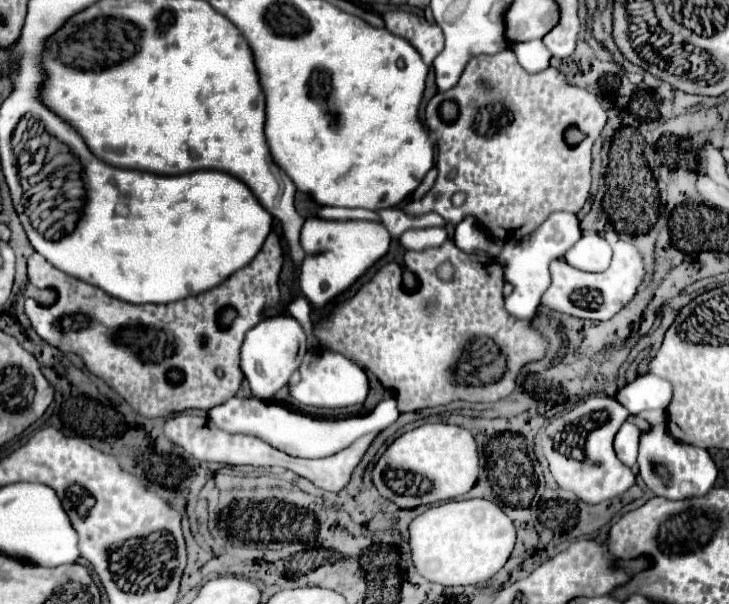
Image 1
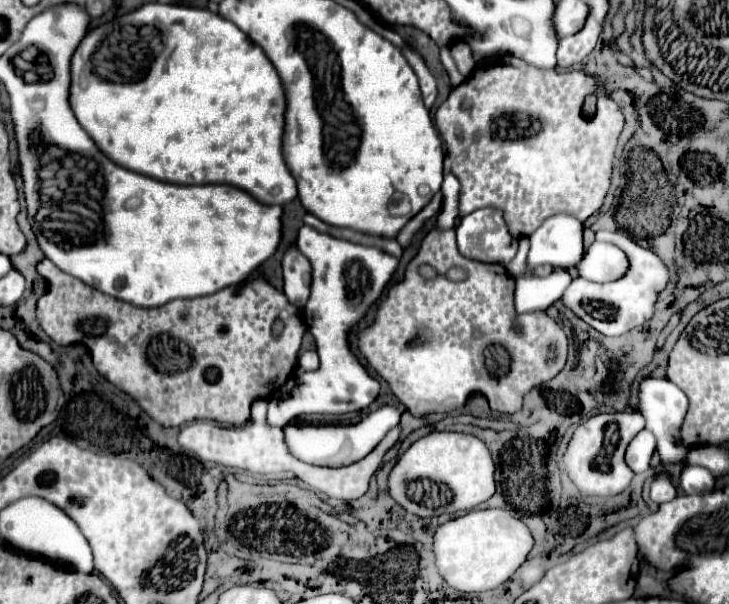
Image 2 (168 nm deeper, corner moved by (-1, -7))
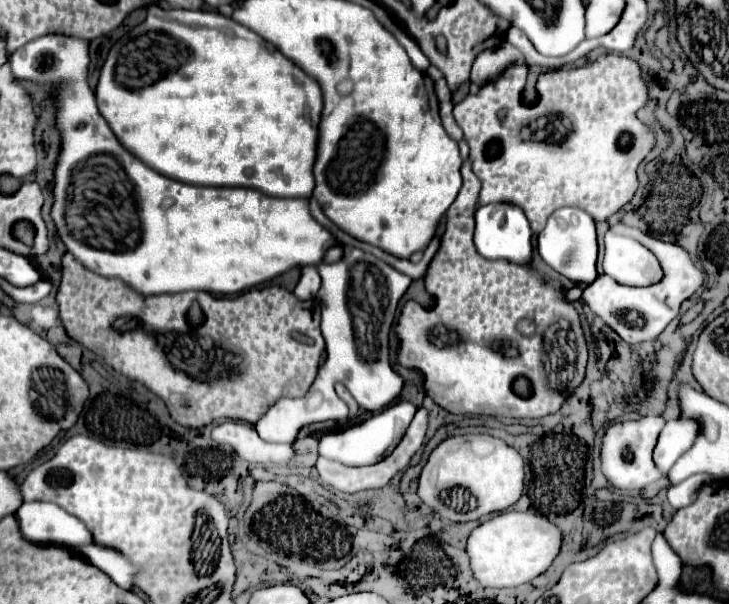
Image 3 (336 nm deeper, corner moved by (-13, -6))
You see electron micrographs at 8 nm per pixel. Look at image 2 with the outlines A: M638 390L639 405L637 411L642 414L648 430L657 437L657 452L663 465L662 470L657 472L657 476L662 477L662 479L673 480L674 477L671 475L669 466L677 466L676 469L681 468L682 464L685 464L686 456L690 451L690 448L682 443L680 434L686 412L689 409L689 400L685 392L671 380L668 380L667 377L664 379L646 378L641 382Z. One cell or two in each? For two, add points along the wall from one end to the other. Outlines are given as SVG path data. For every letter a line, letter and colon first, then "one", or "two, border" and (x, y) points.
A: one

